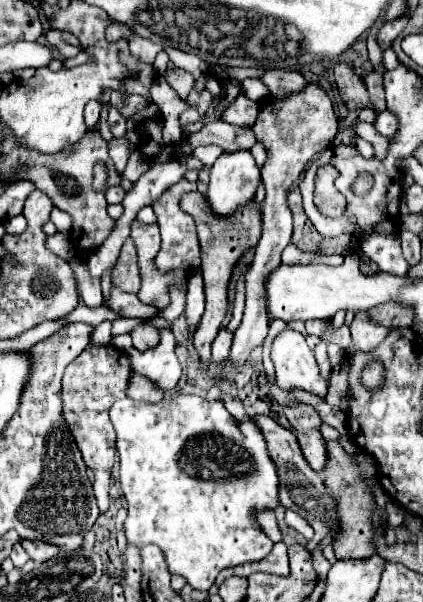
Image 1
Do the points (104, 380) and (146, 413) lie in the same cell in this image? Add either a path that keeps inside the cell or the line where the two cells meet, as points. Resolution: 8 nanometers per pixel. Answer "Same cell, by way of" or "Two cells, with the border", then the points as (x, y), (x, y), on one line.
Two cells, with the border (116, 455), (116, 432), (111, 422), (111, 418), (109, 417), (109, 411), (111, 407), (119, 399), (124, 399), (127, 397)

